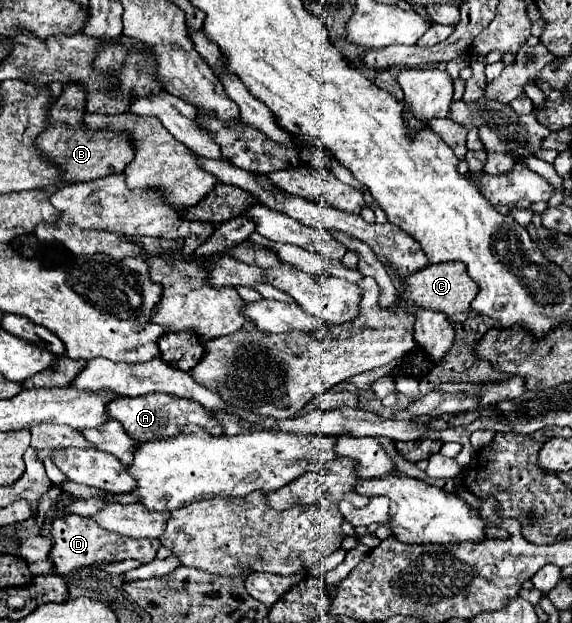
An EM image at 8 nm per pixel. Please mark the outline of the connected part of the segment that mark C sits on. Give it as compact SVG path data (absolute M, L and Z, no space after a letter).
M446 262L446 264L432 264L424 270L406 278L406 292L400 300L412 300L420 308L444 312L454 324L468 320L470 304L478 294L478 284L466 274L466 266L462 262Z

